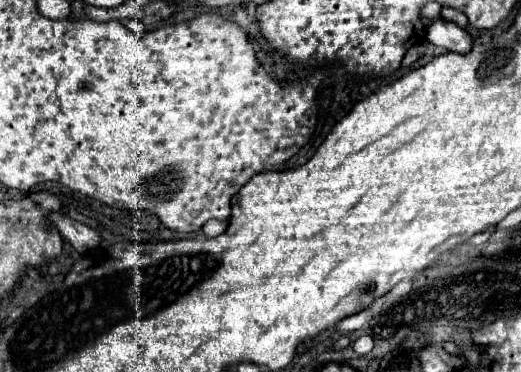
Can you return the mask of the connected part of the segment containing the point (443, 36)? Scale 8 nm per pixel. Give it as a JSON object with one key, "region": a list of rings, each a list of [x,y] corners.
{"region":[[[442,18],[432,20],[432,24],[426,30],[426,40],[434,46],[440,46],[440,48],[446,48],[452,52],[460,52],[460,54],[468,52],[474,44],[472,36],[464,28],[452,24],[448,20],[442,20]]]}

